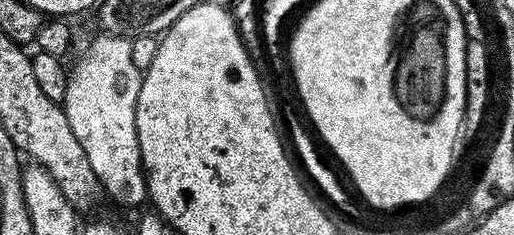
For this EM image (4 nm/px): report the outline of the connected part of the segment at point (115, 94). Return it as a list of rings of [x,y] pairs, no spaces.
[[[108,33],[98,36],[68,78],[63,102],[65,116],[100,178],[102,190],[115,202],[135,207],[148,198],[135,129],[135,109],[144,74],[131,58],[131,41],[126,36]]]

